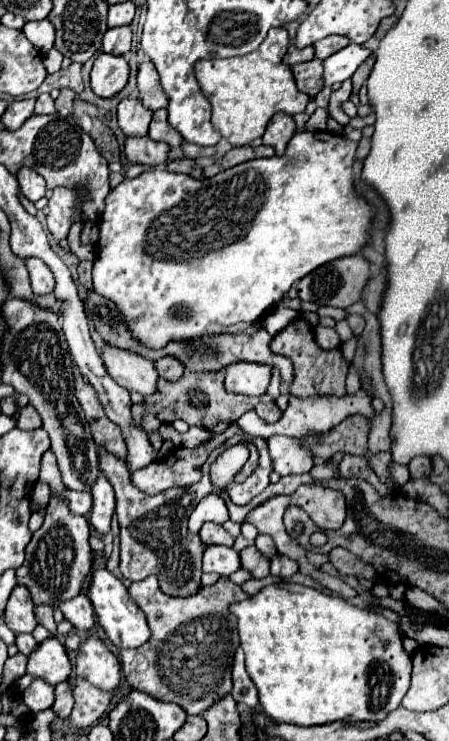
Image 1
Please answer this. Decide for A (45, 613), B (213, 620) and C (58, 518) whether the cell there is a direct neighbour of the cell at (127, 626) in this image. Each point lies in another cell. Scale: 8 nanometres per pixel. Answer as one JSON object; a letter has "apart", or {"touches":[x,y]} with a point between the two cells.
{"A":"apart","B":{"touches":[146,620]},"C":{"touches":[89,581]}}

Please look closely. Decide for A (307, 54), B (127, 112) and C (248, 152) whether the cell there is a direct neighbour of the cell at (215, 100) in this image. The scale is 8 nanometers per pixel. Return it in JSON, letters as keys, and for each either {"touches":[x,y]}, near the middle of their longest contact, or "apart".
{"A":{"touches":[283,57]},"B":"apart","C":{"touches":[242,145]}}

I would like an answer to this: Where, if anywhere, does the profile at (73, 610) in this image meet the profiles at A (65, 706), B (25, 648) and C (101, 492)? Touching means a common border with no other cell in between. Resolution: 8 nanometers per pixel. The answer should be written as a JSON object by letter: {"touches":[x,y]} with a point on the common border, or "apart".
{"A":"apart","B":"apart","C":"apart"}

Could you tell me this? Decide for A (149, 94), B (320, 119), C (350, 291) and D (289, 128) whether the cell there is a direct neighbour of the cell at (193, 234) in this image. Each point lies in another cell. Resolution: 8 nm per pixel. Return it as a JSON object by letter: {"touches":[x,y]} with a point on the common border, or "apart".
{"A":"apart","B":{"touches":[316,130]},"C":{"touches":[326,263]},"D":{"touches":[286,146]}}

